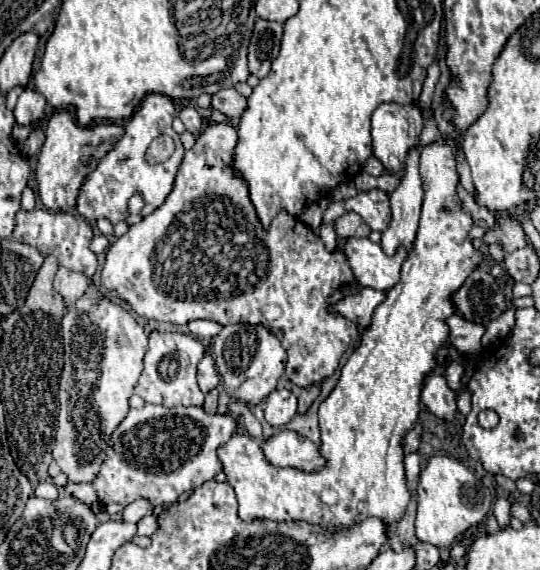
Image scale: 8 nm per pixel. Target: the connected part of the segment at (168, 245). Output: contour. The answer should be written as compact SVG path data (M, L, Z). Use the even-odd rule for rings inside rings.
M231 118L209 124L201 136L197 136L195 146L185 152L167 200L153 214L129 226L129 232L109 246L99 280L101 298L121 298L135 314L171 324L207 318L221 326L265 326L281 340L287 352L287 378L295 386L321 384L323 378L335 372L351 342L359 340L357 326L333 312L329 302L329 296L355 282L355 274L341 248L329 252L323 240L307 224L295 216L287 216L287 212L281 212L281 216L271 222L271 228L263 230L251 208L251 200L247 200L247 186L229 168L235 144L237 130L231 126Z

